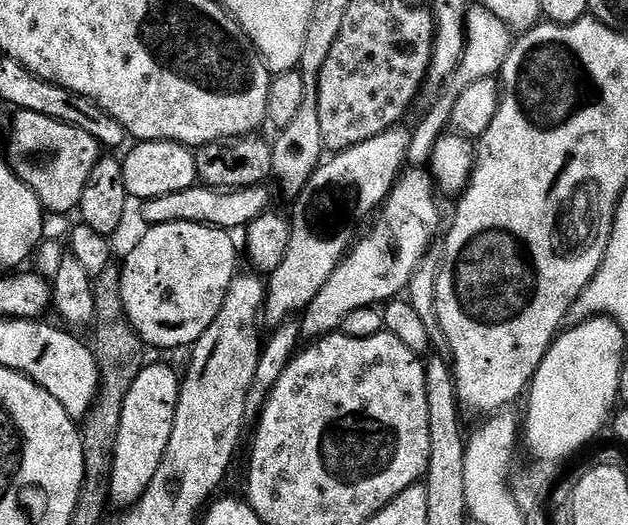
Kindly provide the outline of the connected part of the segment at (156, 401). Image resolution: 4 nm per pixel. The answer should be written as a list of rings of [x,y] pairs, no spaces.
[[[161,363],[142,366],[131,389],[123,401],[117,440],[113,450],[113,467],[109,470],[107,495],[121,506],[128,508],[140,499],[147,485],[155,477],[167,449],[173,428],[173,409],[177,405],[179,375]]]

